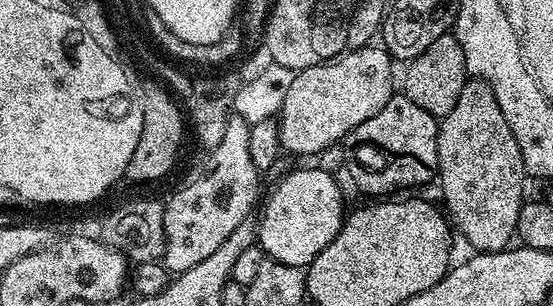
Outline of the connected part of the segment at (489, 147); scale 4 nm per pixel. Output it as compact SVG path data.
M469 79L458 103L454 103L454 111L439 118L438 167L443 208L455 232L481 253L509 248L517 236L518 215L526 200L526 170L518 139L514 139L514 131L510 131L510 123L506 123L506 115L502 115L502 107L485 81Z

